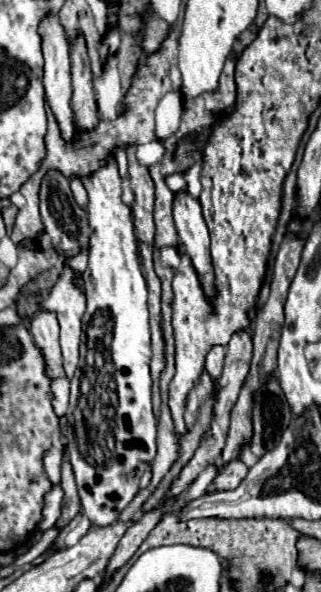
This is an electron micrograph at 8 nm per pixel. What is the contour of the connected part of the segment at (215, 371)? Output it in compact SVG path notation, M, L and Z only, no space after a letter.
M211 346L207 356L205 356L205 368L213 380L219 380L221 370L223 370L223 360L225 360L225 348L223 346Z

